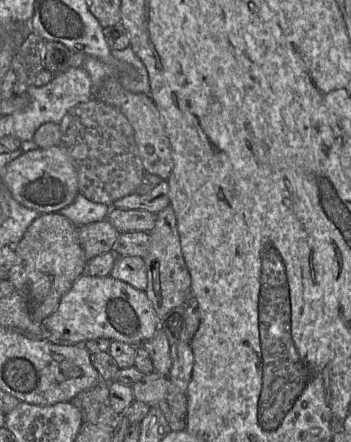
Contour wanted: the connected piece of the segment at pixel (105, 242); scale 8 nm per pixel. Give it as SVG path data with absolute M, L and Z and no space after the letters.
M107 220L79 227L79 238L85 257L90 259L110 252L119 237L118 230Z

